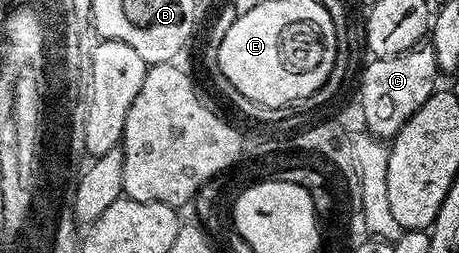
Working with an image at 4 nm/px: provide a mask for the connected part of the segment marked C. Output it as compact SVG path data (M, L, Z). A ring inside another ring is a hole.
M420 43L408 53L396 57L371 59L363 69L363 78L359 81L357 98L364 108L366 132L380 139L394 139L405 127L409 118L418 111L421 103L437 92L435 76L440 76L435 52L430 44Z

